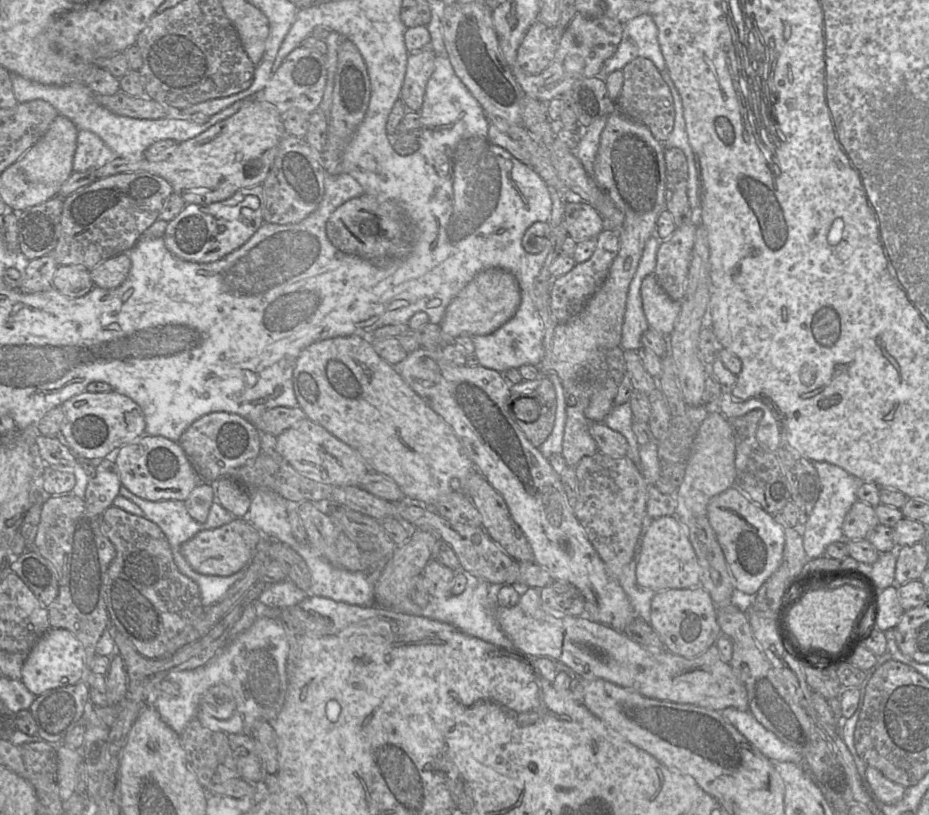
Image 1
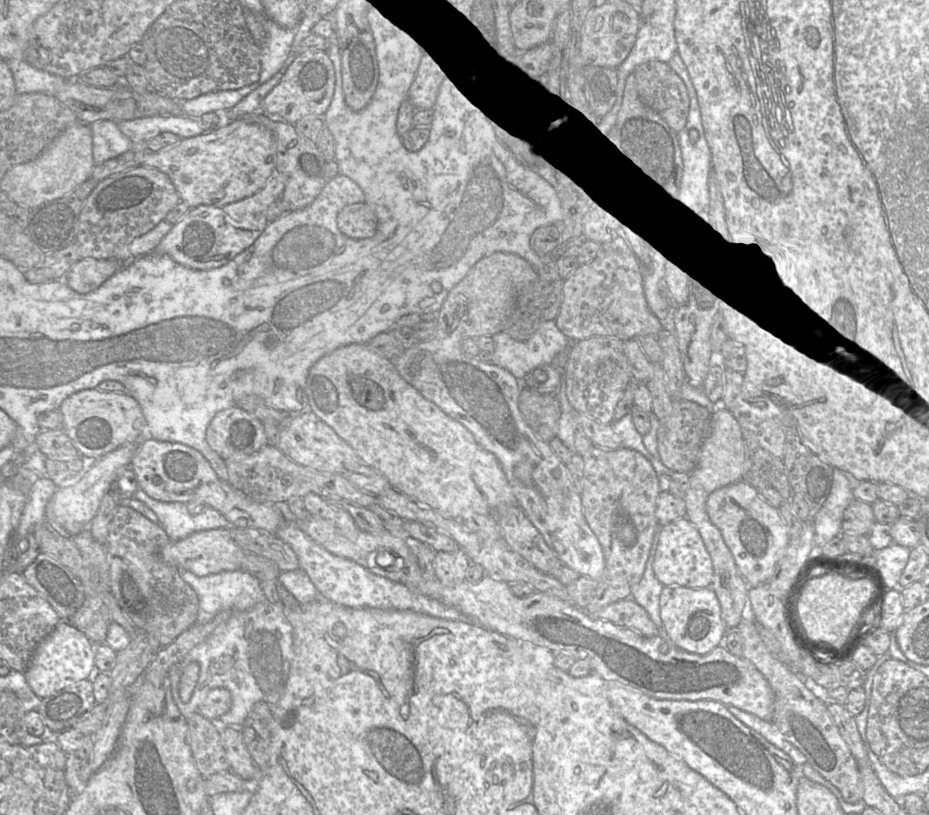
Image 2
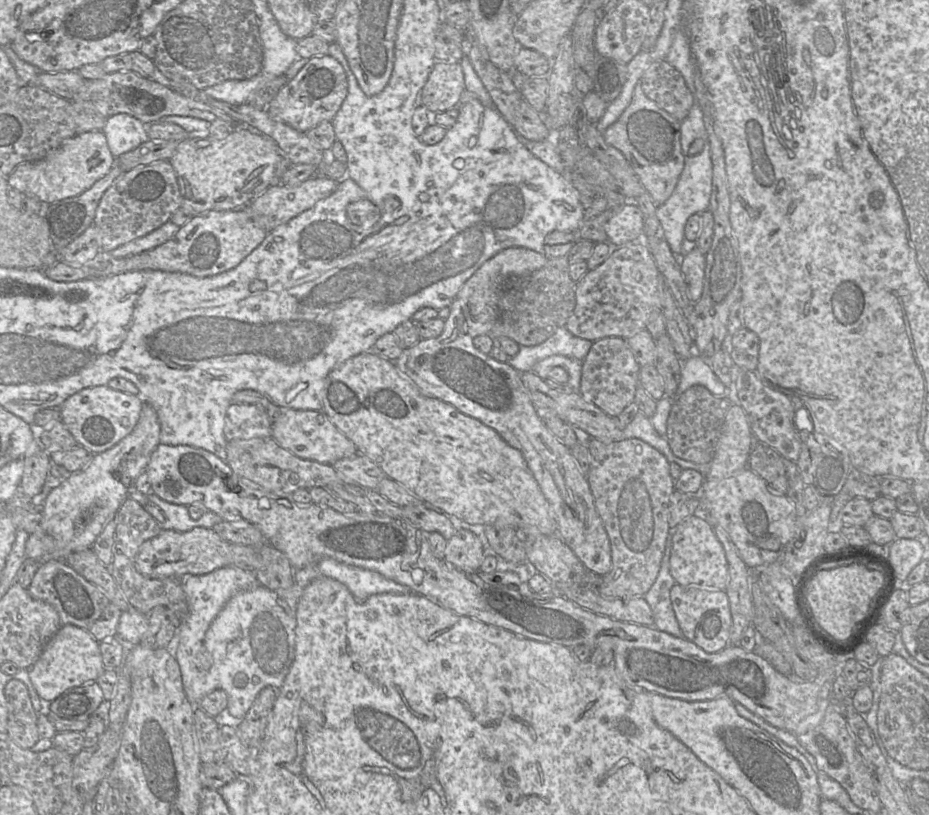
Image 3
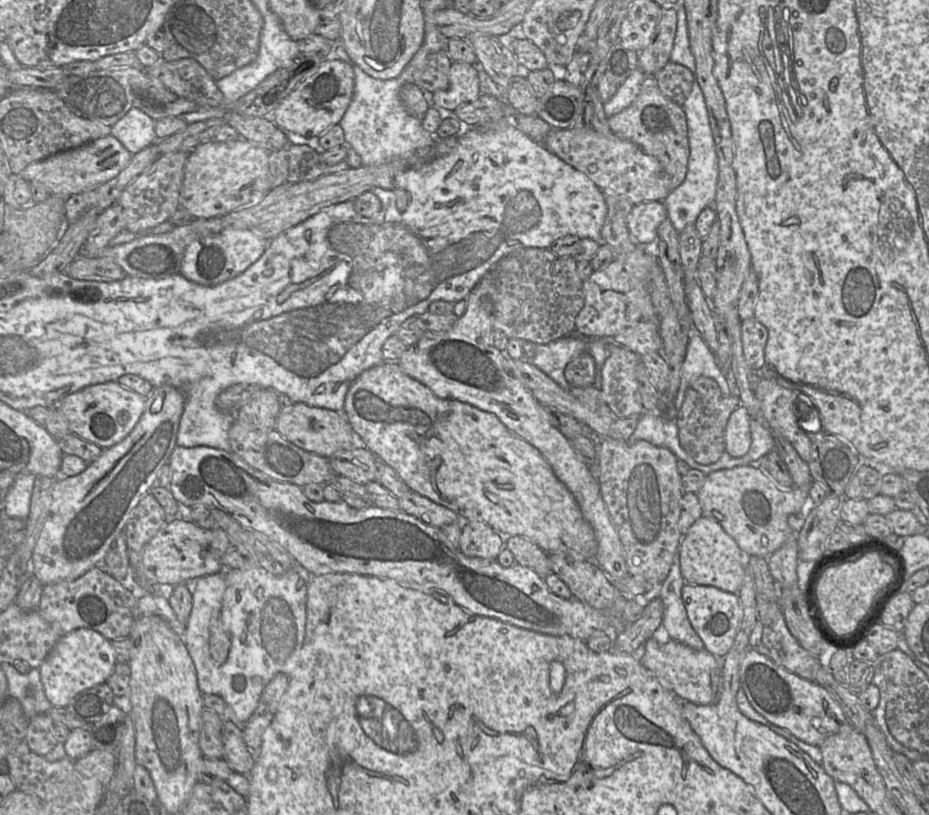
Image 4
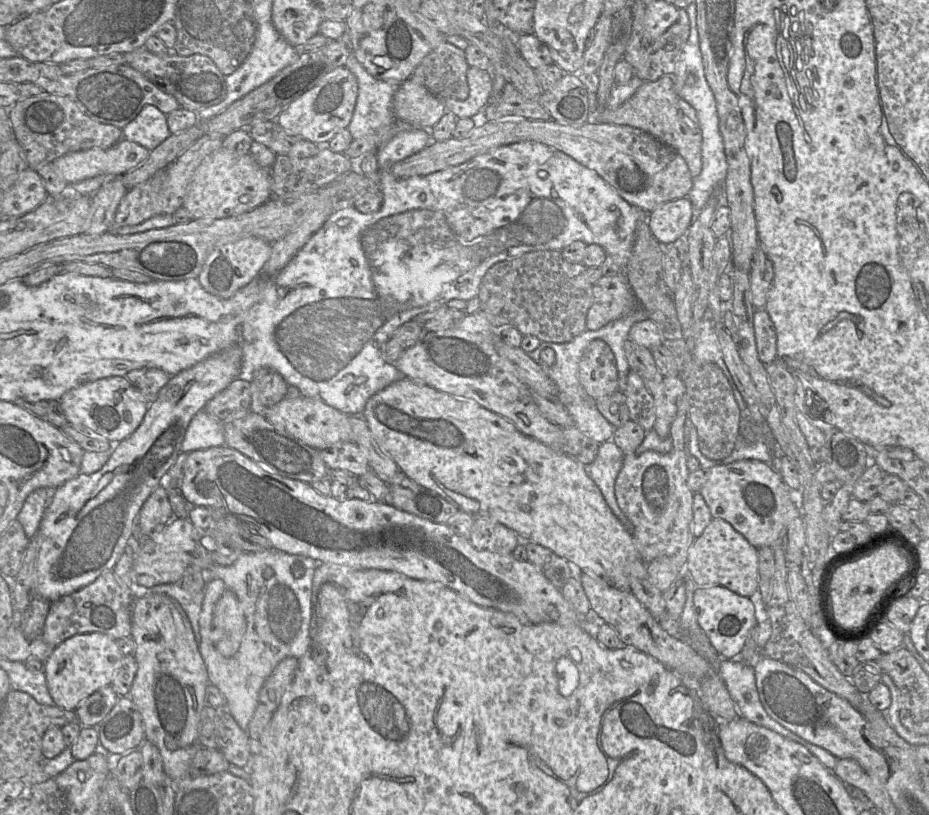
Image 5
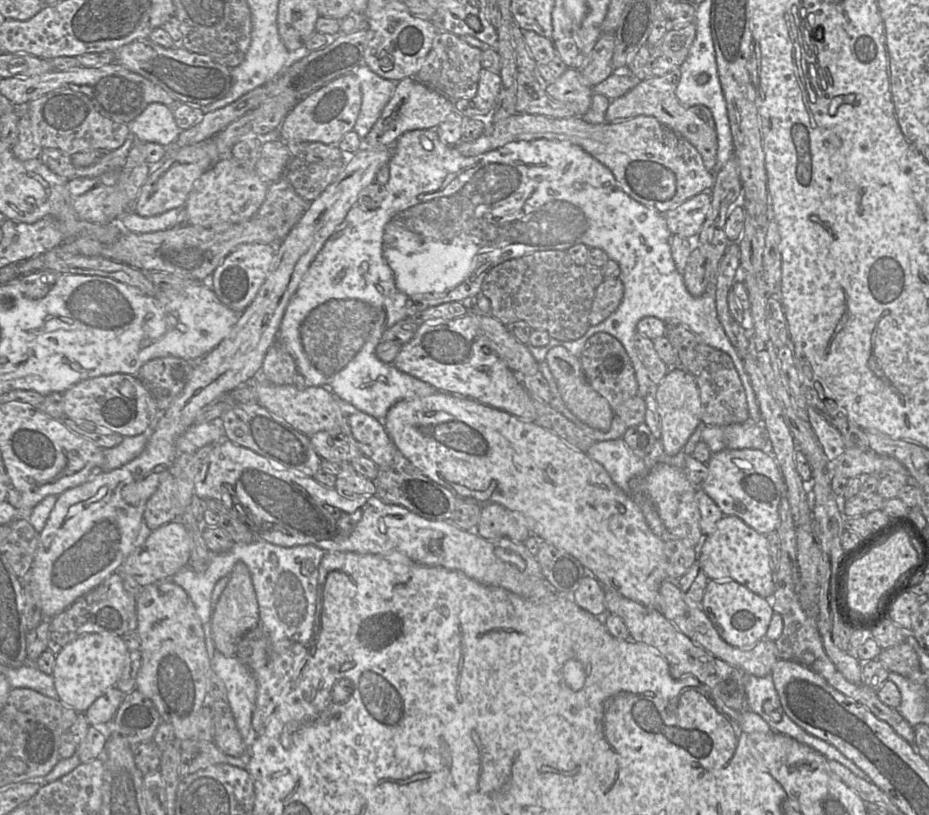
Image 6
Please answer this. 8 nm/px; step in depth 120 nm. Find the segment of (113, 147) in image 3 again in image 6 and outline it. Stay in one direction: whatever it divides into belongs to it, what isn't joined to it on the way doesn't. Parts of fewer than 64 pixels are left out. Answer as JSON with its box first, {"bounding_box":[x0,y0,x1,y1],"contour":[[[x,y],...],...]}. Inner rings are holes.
{"bounding_box":[128,103,181,146],"contour":[[[151,103],[134,120],[128,123],[130,134],[137,142],[172,146],[181,130],[177,126],[173,110],[161,103]]]}

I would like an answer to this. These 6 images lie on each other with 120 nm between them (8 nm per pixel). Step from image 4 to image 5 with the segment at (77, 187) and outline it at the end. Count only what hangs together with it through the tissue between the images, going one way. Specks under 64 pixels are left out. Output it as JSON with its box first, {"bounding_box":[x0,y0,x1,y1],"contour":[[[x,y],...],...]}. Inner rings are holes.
{"bounding_box":[52,139,150,184],"contour":[[[121,139],[107,149],[90,148],[67,153],[52,161],[68,184],[99,175],[122,176],[139,165],[150,151],[132,141]]]}

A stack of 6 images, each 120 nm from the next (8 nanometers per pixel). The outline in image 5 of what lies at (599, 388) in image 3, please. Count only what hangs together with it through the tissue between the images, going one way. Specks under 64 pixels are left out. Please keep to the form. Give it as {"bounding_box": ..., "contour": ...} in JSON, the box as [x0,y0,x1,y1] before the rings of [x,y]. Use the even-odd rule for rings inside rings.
{"bounding_box":[622,371,655,432],"contour":[[[635,371],[629,372],[626,387],[622,393],[626,398],[630,420],[641,425],[646,432],[653,430],[655,424],[654,399]]]}

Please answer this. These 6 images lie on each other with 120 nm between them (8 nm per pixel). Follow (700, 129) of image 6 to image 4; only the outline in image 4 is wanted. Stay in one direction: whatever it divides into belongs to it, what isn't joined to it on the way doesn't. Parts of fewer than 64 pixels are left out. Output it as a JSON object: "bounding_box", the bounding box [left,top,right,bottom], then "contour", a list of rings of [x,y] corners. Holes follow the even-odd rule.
{"bounding_box":[608,77,690,190],"contour":[[[646,77],[640,92],[630,107],[608,119],[610,131],[617,137],[637,145],[644,153],[655,158],[661,165],[668,178],[670,190],[676,189],[684,181],[688,169],[690,155],[688,141],[688,127],[685,112],[682,106],[666,98],[660,91],[654,77]]]}

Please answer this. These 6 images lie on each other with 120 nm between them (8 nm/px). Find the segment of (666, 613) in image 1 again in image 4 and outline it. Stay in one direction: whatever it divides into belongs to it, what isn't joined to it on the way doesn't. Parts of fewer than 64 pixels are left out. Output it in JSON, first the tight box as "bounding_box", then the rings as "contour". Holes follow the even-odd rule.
{"bounding_box":[681,583,742,658],"contour":[[[685,583],[681,597],[691,626],[701,638],[704,649],[716,658],[723,658],[731,649],[742,620],[742,608],[735,593],[714,586]]]}

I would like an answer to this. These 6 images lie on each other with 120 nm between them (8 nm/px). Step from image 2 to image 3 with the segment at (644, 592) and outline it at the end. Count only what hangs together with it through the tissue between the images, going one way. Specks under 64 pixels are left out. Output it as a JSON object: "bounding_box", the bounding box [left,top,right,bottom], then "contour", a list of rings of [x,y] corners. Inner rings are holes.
{"bounding_box":[642,529,683,637],"contour":[[[671,529],[666,541],[658,576],[651,588],[642,596],[651,608],[653,626],[675,637],[683,637],[672,607],[670,590],[676,584],[669,571],[669,559],[672,550]]]}

